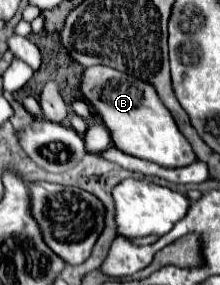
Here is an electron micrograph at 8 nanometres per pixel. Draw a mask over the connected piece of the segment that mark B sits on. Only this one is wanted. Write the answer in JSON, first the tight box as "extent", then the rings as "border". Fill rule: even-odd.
{"extent":[81,65,197,167],"border":[[[97,65],[85,69],[81,79],[81,93],[109,127],[117,149],[153,161],[161,167],[185,167],[197,159],[191,143],[177,129],[173,115],[167,111],[151,83],[135,79],[117,69]]]}

